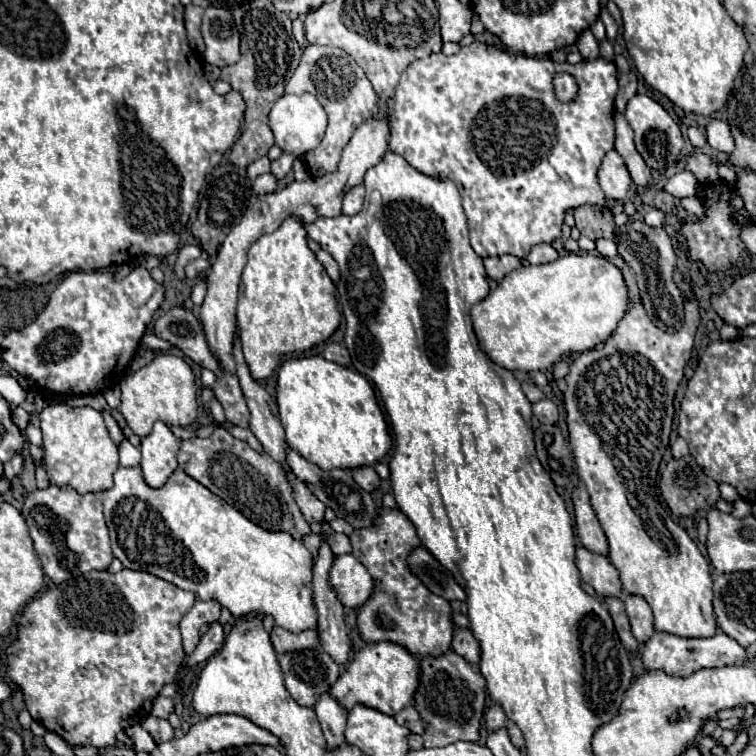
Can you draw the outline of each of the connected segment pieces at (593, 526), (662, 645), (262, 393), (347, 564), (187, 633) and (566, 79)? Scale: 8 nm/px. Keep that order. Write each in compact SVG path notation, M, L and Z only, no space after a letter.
M577 486L573 490L573 506L575 506L575 522L577 522L577 536L581 544L593 552L607 556L607 536L589 504L589 492L585 486Z
M655 632L641 652L641 660L647 670L663 670L671 676L689 676L695 670L711 666L731 666L745 664L745 648L739 646L731 636L717 632L711 638L681 638L669 632Z
M239 328L235 330L235 340L233 340L231 354L233 354L235 366L237 366L237 378L239 378L243 396L245 396L249 412L251 412L249 428L257 436L259 444L263 446L263 450L269 456L273 456L281 466L287 468L287 464L285 464L287 440L285 440L285 432L283 432L283 426L281 426L281 420L279 420L277 402L267 394L263 384L257 382L251 376L249 366L245 364L245 358L243 358L241 340L239 340Z
M345 554L333 562L329 570L329 586L337 590L343 606L359 608L373 592L373 578L353 554Z
M195 600L193 608L181 618L181 636L183 636L183 648L185 654L191 654L195 646L199 644L199 628L203 624L209 624L219 618L221 606L217 600Z
M559 74L559 76L555 76L555 82L553 82L553 84L555 84L555 94L557 94L559 100L569 102L569 100L575 98L575 94L577 94L577 84L575 84L573 76L569 76L569 74Z

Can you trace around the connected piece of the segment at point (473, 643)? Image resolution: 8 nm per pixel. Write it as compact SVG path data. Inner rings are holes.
M455 628L455 636L453 636L451 646L459 656L465 656L465 660L469 660L469 664L473 664L473 666L479 664L481 648L469 628Z

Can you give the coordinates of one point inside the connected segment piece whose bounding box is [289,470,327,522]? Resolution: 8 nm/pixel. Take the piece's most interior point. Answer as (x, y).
(312, 509)

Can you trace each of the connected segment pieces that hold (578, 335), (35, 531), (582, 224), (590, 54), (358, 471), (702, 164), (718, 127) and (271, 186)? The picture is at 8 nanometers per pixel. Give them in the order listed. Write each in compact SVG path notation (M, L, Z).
M563 254L549 264L529 264L505 276L473 310L473 326L485 354L507 370L551 370L565 352L585 352L605 342L629 310L627 284L621 270L603 256Z
M49 486L45 490L37 488L25 496L21 512L29 526L41 566L55 584L61 584L77 574L107 570L115 558L103 518L103 504L93 492L77 494L73 488L65 486Z
M585 204L585 206L575 208L573 216L575 216L575 226L587 238L599 240L599 238L611 238L613 236L615 222L613 222L613 212L607 206Z
M585 30L585 32L579 36L577 48L579 48L579 52L581 52L581 56L583 56L585 60L597 60L597 56L599 56L599 46L597 46L597 40L595 40L595 36L591 34L591 30Z
M361 466L361 468L353 468L351 470L353 480L367 492L373 492L375 488L379 488L379 476L373 470L373 466Z
M697 153L687 158L685 170L691 170L699 182L711 182L717 178L715 158L704 153Z
M719 118L709 120L709 124L707 124L707 142L709 142L711 148L721 150L721 152L733 152L733 148L735 148L727 122L723 122Z
M263 174L263 176L255 178L253 192L255 194L269 194L269 192L275 192L275 186L277 186L275 176L273 174Z

